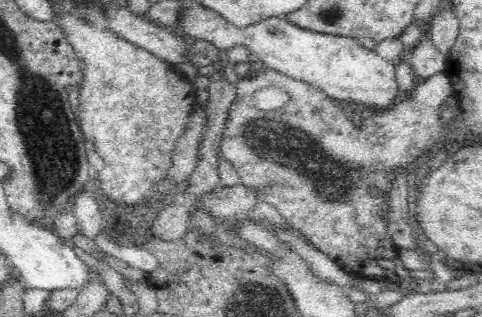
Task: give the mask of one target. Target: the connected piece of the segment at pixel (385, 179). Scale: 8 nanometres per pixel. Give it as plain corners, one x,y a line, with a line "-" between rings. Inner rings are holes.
257,66
247,76
241,77
234,85
236,86
236,97
231,103
227,122
225,122
226,130
222,135
220,153
221,159
226,160
233,165
233,169
237,171
237,174
240,177
240,183
249,188
256,188
256,190
259,190
259,196
257,196
259,202
264,201
275,207
279,214
285,218
289,226
296,228
301,234
304,234
308,242
314,245
315,248
318,248
320,251
327,254
327,256
335,259
335,262
338,262
339,266
342,267
342,270
349,275
355,274
357,278
365,279
383,279
384,281
395,282
404,289
412,290
417,284
416,280
412,279
410,270
407,270
403,261
399,259
399,248
396,246
395,241
391,239
391,235
389,235
389,231
387,230
387,228
389,228
389,226
387,226
387,218
389,218
389,200
367,200
367,196
369,196
369,188
377,188
379,198
389,198
389,190
391,190
391,184
389,184
389,182
395,178
397,170
403,168
403,170
409,172
411,166
415,164
415,160
417,160
421,154
425,154
427,150
431,150
431,148
435,146
437,140
442,140
444,127
441,124
441,118
439,117
439,106
445,102
448,96
454,94
450,79
443,72
425,79
423,83
415,86
409,96
401,94
401,96
395,99
386,109
363,119
359,128
355,127
352,119
345,117
341,107
337,106
335,101
333,101
331,97
328,97
320,88
307,84
301,80
295,80
281,72
-
274,86
284,87
287,94
290,96
289,100
277,110
265,112
255,108
255,105
253,105
253,93
262,88

